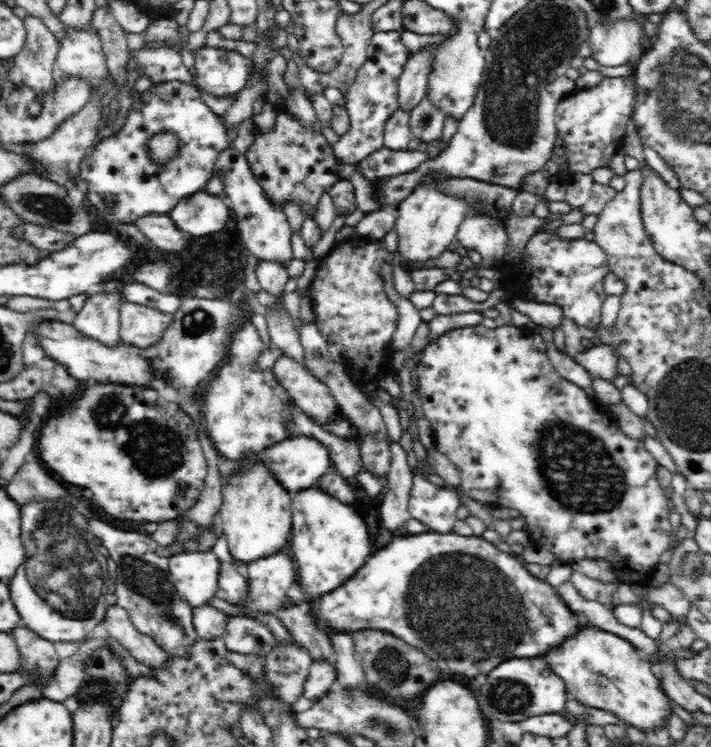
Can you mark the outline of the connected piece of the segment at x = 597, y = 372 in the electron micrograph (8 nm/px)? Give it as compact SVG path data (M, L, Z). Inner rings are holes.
M608 345L593 346L590 349L583 348L583 352L567 348L564 354L570 355L594 377L611 382L618 376L618 360Z

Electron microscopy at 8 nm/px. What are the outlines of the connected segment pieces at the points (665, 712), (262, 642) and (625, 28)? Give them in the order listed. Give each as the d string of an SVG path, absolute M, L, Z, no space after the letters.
M591 624L578 626L542 658L565 683L568 696L588 707L614 713L624 726L657 729L664 727L673 714L654 665L630 642L608 631Z
M232 616L221 638L225 648L240 654L259 654L264 657L277 643L270 630L250 617Z
M640 16L610 24L598 22L589 30L591 57L600 66L635 65L646 51L640 45L640 38L644 34L642 23Z

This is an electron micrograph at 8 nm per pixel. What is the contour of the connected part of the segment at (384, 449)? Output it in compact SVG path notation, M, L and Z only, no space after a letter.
M301 320L301 322L302 324L299 326L299 331L297 332L300 343L304 348L304 366L312 375L328 386L330 394L334 396L336 401L340 403L340 406L343 407L344 414L347 414L348 418L354 419L356 426L359 426L359 430L361 431L360 435L362 435L362 441L359 442L362 470L366 470L376 476L387 476L391 463L390 439L386 423L379 408L371 403L367 395L362 394L360 390L352 384L352 379L348 376L348 373L343 371L342 363L334 362L330 358L328 342L322 337L316 324L305 322L305 320Z

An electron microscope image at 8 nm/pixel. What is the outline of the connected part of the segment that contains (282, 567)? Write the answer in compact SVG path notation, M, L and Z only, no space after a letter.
M284 553L246 563L247 593L236 605L250 612L276 614L282 608L286 591L296 582L296 566Z

